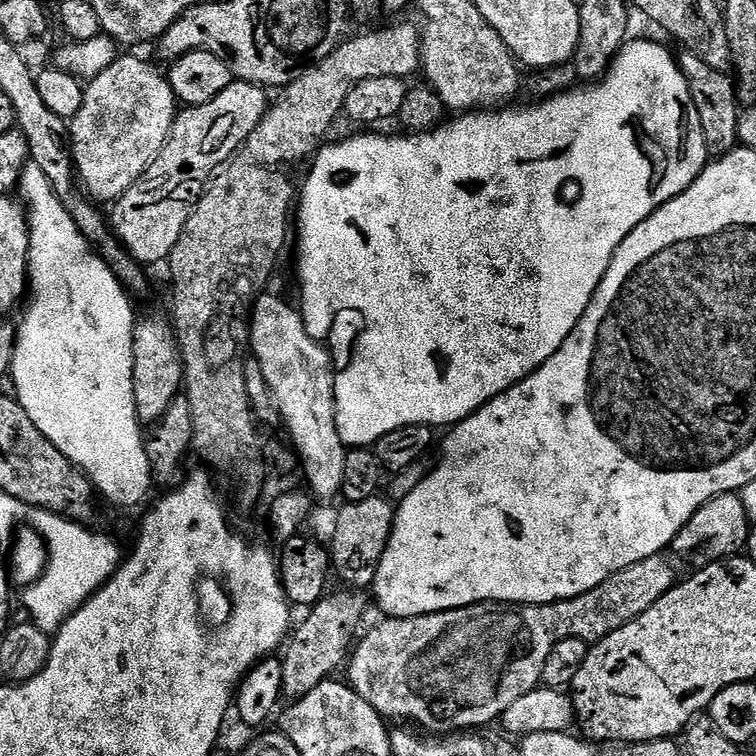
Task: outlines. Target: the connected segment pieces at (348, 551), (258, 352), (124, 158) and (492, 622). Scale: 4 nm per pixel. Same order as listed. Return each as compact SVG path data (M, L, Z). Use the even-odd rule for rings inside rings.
M384 494L366 498L366 502L345 503L343 507L336 516L336 529L332 532L332 544L330 543L332 568L335 575L337 572L348 583L345 585L349 589L368 590L375 585L382 554L386 554L396 508L393 501Z
M268 294L257 295L250 313L248 339L251 355L258 362L258 366L262 366L262 375L270 385L274 398L280 404L280 419L283 427L288 427L288 436L292 439L291 447L298 457L299 467L302 472L304 468L304 476L308 479L307 491L317 501L337 499L342 486L342 469L346 467L346 446L338 434L336 425L336 395L334 394L336 378L332 360L324 349L325 345L306 330L299 307L292 305L291 308L280 296L264 295Z
M117 55L116 60L102 74L91 77L84 89L82 110L70 121L72 130L72 157L76 163L76 179L79 187L93 201L119 201L120 197L140 180L140 176L158 158L167 146L168 136L175 126L178 101L167 75L152 64L136 56Z
M661 554L634 562L634 566L626 566L626 570L618 570L618 574L594 586L594 590L586 590L586 594L578 594L569 600L549 604L485 602L414 618L381 619L381 624L374 625L355 641L346 664L347 683L385 718L393 716L396 720L417 720L432 734L480 730L491 720L499 721L504 712L510 710L511 704L522 698L522 694L530 694L541 687L542 665L550 650L554 650L562 638L595 642L614 634L614 630L650 610L662 594L675 588L678 583L676 568L666 557Z

